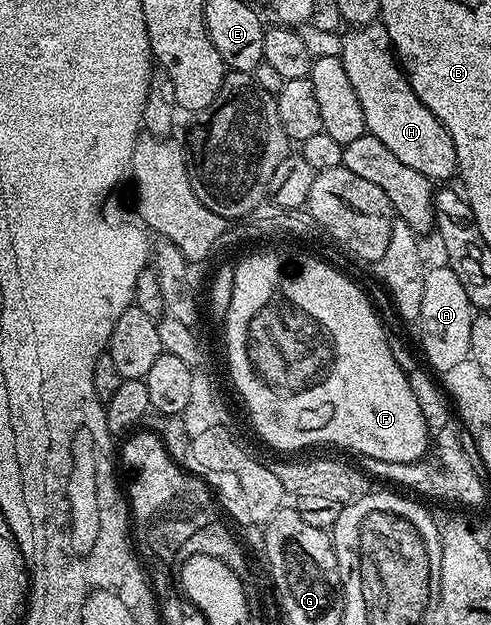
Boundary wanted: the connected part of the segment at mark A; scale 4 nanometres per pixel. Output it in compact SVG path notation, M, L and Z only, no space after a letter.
M446 264L432 265L425 276L425 292L421 295L421 312L417 323L419 342L423 345L422 357L432 371L455 372L462 367L459 365L463 361L468 361L475 316L469 295L461 285L461 280L457 280L457 272L453 272Z

